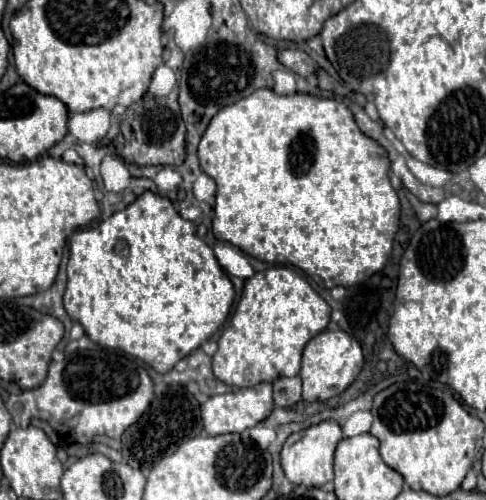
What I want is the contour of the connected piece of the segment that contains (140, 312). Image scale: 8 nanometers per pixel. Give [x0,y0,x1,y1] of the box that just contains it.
[63,192,235,374]

